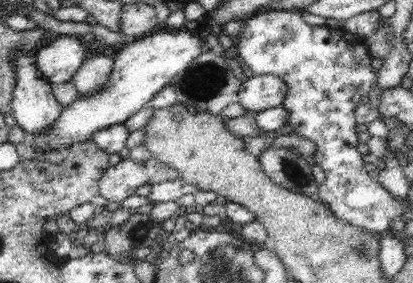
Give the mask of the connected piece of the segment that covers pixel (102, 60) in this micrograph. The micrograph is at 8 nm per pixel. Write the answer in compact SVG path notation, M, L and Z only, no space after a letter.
M96 54L91 58L85 58L78 71L71 79L77 94L91 95L93 91L101 89L111 73L112 62L115 61L109 54Z

